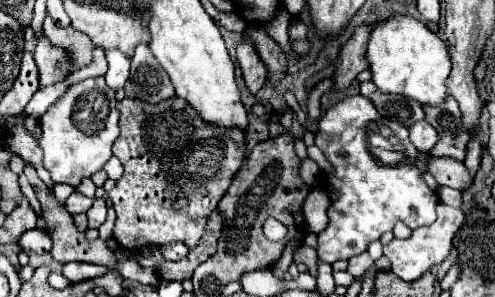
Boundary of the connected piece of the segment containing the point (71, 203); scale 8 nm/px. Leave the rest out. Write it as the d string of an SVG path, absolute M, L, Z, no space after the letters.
M78 192L70 194L70 198L66 200L66 210L68 210L72 216L74 216L74 214L80 214L80 212L86 212L90 206L92 206L92 200L86 198L86 196L82 196L82 194L78 194Z

